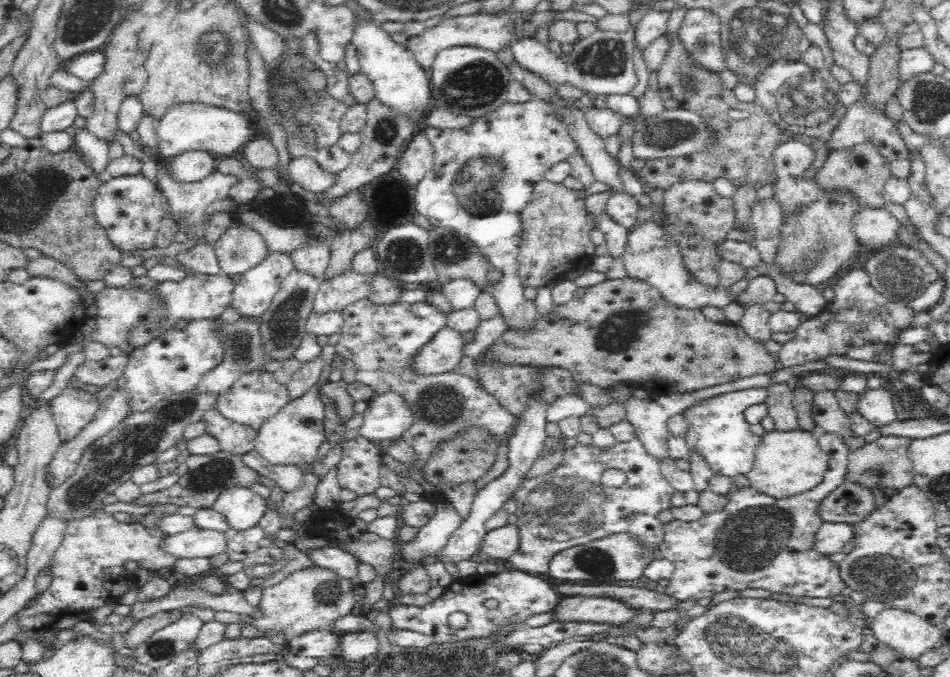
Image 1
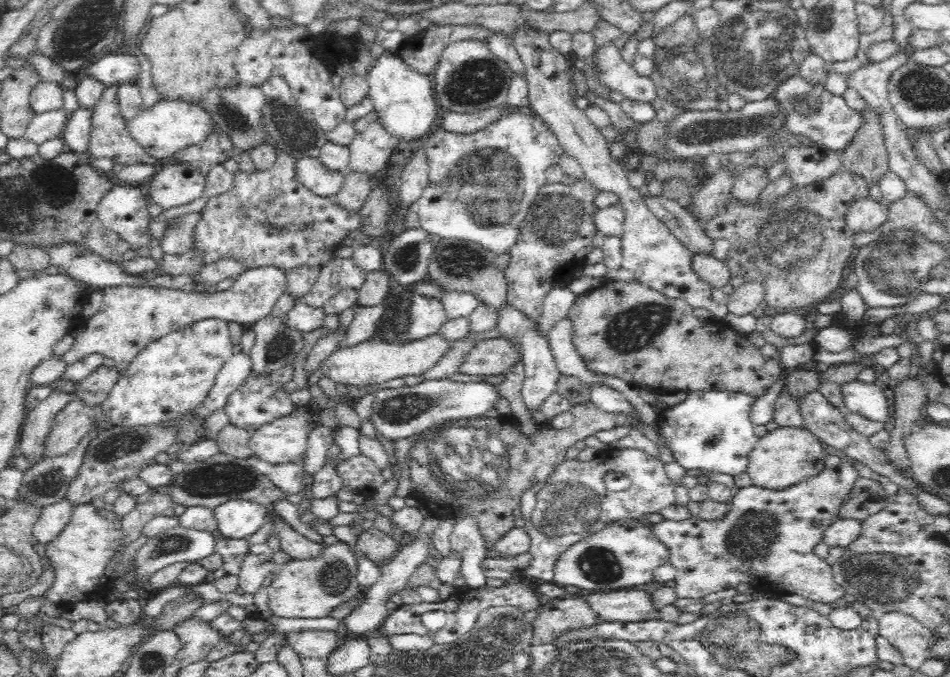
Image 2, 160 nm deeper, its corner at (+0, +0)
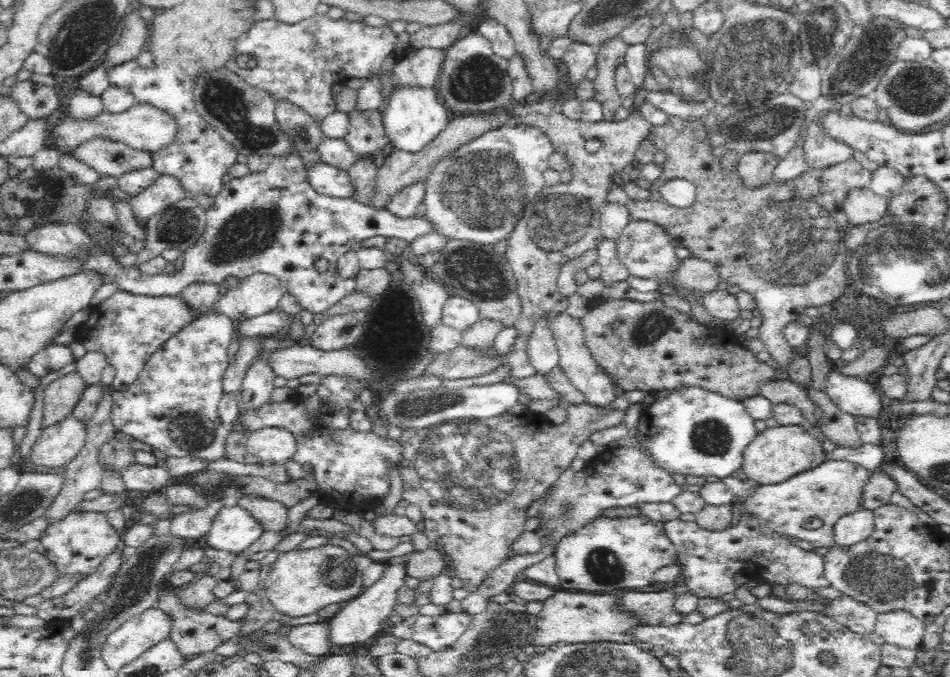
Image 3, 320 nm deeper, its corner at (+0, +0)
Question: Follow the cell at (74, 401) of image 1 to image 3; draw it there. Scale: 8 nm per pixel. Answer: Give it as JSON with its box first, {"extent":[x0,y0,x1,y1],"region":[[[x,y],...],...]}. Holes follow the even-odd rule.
{"extent":[29,414,85,468],"region":[[[70,414],[41,432],[32,446],[29,462],[46,468],[65,467],[78,456],[85,441],[85,423]]]}

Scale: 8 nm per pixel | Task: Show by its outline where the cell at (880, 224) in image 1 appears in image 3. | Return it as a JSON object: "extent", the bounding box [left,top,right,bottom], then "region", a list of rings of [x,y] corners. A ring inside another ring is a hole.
{"extent":[843,187,888,226],"region":[[[865,187],[850,190],[843,208],[849,225],[859,226],[882,218],[886,213],[887,204],[888,200]]]}

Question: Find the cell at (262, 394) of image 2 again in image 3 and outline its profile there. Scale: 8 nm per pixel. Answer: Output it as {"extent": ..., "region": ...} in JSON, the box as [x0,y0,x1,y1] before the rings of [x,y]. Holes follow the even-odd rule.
{"extent":[239,374,404,514],"region":[[[324,374],[320,376],[320,382],[316,384],[314,394],[296,402],[283,401],[266,403],[257,409],[245,410],[239,419],[248,430],[260,430],[260,428],[281,428],[290,431],[297,443],[297,452],[295,456],[285,462],[287,472],[291,480],[304,479],[310,473],[314,475],[316,491],[320,493],[320,500],[324,504],[333,506],[334,509],[348,510],[358,514],[374,509],[380,504],[388,492],[390,492],[389,469],[393,466],[399,466],[404,457],[404,447],[400,442],[391,438],[382,438],[373,431],[358,432],[350,426],[349,416],[354,412],[350,404],[360,398],[360,393],[368,388],[368,385],[357,380],[348,380],[340,378],[337,374]]]}

